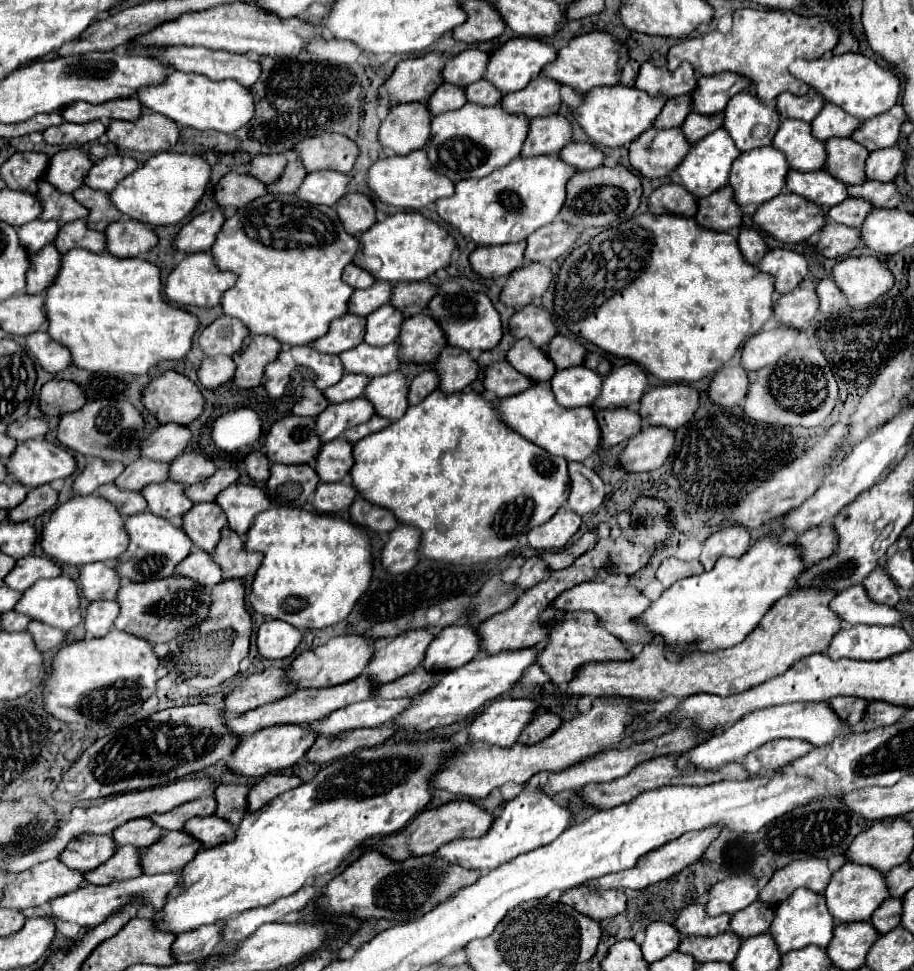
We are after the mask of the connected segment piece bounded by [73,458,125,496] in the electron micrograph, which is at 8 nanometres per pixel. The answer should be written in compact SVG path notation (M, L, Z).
M89 458L85 470L77 476L73 490L75 494L93 494L99 486L115 482L117 476L125 470L125 466L121 462L105 462L101 458Z

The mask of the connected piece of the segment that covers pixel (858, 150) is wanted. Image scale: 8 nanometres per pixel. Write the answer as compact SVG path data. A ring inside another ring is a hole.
M829 138L827 140L829 160L825 170L845 184L861 184L865 176L865 160L869 150L851 138Z

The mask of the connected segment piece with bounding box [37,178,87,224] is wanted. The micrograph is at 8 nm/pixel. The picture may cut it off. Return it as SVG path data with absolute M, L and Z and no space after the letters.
M45 178L39 182L39 194L37 194L43 202L43 212L41 212L41 220L57 220L61 224L85 218L85 206L77 204L77 200L73 200L71 194L63 194L57 192L57 188L53 188Z

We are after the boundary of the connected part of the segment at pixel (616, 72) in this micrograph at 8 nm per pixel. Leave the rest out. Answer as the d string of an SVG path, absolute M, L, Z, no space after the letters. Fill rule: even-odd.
M589 32L589 34L573 38L565 48L561 48L557 60L553 64L545 66L543 74L557 80L559 84L573 86L575 90L585 94L597 86L619 84L619 80L621 80L619 60L621 60L621 46L615 36L611 36L607 32Z

